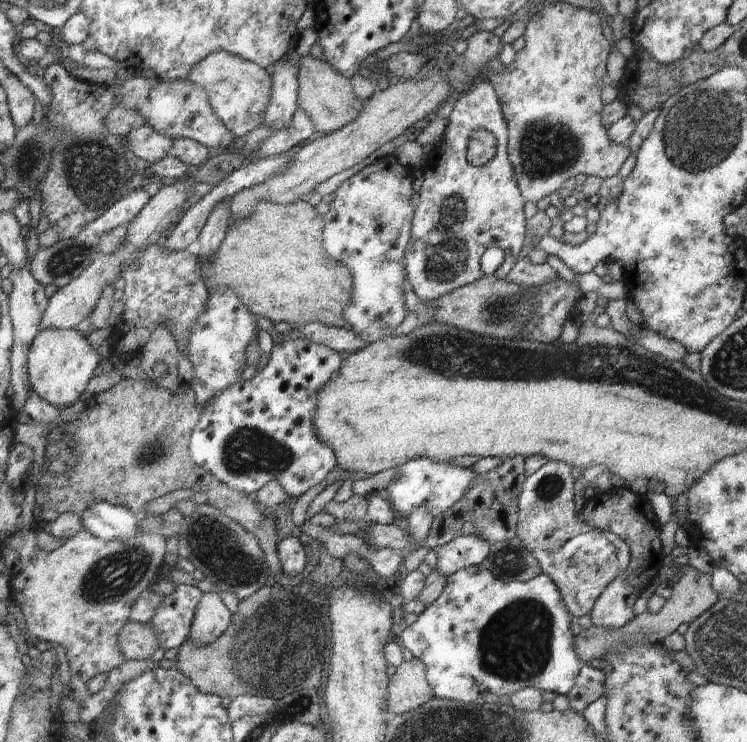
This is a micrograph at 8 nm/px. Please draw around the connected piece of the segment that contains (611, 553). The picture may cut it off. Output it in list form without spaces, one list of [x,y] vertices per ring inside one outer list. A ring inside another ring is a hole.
[[[592,531],[570,538],[564,546],[551,551],[531,550],[543,573],[559,588],[564,604],[573,616],[589,615],[605,586],[612,582],[631,559],[629,546],[610,531]]]

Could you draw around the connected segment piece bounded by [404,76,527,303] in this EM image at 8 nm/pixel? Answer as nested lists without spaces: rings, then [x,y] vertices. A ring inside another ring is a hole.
[[[482,76],[462,93],[451,111],[439,142],[436,142],[426,155],[426,162],[422,168],[424,182],[419,191],[420,201],[412,217],[410,240],[405,250],[405,273],[412,284],[414,294],[426,303],[482,278],[484,274],[480,267],[480,257],[487,248],[496,246],[505,252],[504,262],[494,273],[499,279],[505,279],[526,252],[524,235],[527,223],[523,213],[526,201],[517,185],[511,159],[508,158],[508,127],[495,88]],[[474,129],[486,129],[495,134],[497,140],[496,156],[481,167],[471,165],[467,159],[468,143]]]

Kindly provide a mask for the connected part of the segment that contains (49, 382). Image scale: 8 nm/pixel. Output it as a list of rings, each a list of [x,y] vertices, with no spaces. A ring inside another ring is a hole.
[[[48,327],[39,330],[27,352],[27,373],[31,388],[40,398],[47,400],[52,406],[67,407],[69,404],[75,403],[86,390],[86,385],[93,378],[94,369],[99,365],[104,354],[103,350],[96,350],[92,347],[86,336],[76,329]]]

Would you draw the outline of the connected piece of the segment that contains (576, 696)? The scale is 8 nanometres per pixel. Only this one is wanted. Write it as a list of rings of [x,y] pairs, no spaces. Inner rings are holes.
[[[585,665],[579,670],[576,684],[566,695],[570,703],[570,709],[582,713],[592,702],[596,702],[605,694],[605,676],[600,669]]]

